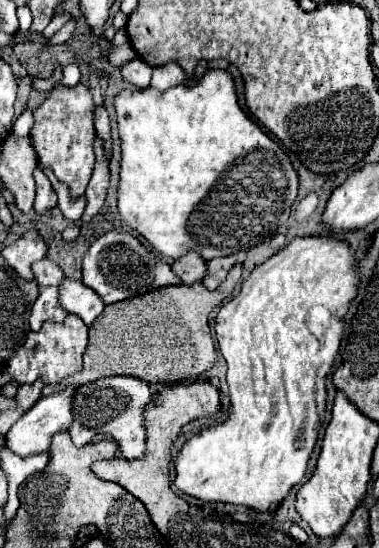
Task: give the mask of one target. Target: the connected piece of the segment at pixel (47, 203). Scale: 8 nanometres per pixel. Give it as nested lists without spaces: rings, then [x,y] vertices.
[[[34,168],[34,180],[36,180],[36,202],[34,202],[34,210],[36,212],[46,212],[50,208],[56,206],[56,192],[50,184],[50,180],[44,176],[44,172],[40,168]]]

